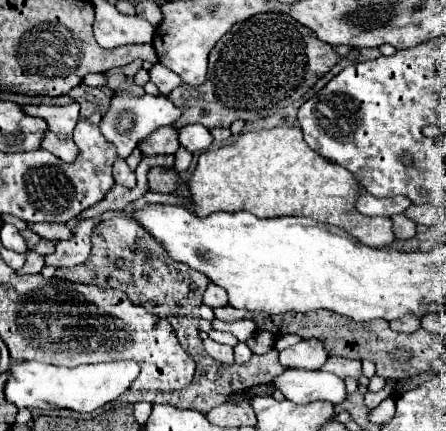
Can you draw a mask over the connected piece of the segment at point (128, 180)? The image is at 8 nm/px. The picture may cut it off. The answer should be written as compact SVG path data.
M118 158L118 160L114 162L112 174L114 174L116 184L122 184L122 186L126 186L126 188L132 188L132 186L136 184L136 176L134 176L134 172L128 168L126 160L122 160L122 158Z

